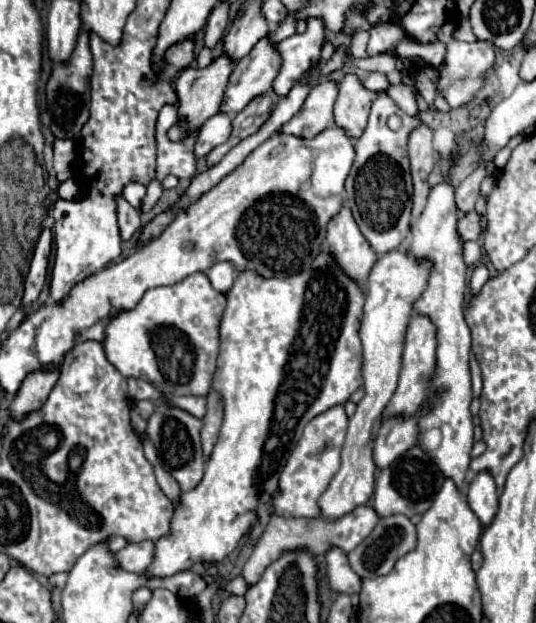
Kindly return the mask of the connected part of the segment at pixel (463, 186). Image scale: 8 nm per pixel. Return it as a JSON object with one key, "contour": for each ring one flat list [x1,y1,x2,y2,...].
{"contour":[[487,161,479,163,475,167,475,171,463,183,459,183,459,187,455,191,455,201,457,201,461,211,473,211,475,209,475,203,479,199,479,187,481,187,485,177,487,177]]}

